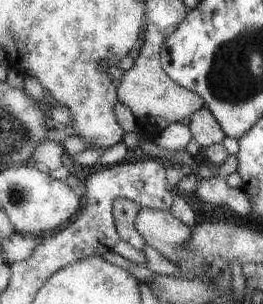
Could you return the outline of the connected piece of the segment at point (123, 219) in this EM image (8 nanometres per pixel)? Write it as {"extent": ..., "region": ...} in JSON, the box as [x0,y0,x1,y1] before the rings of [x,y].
{"extent":[112,197,145,250],"region":[[[116,197],[112,202],[114,226],[118,239],[130,244],[134,250],[142,250],[145,244],[142,236],[134,228],[134,218],[140,210],[142,207],[128,198]]]}

